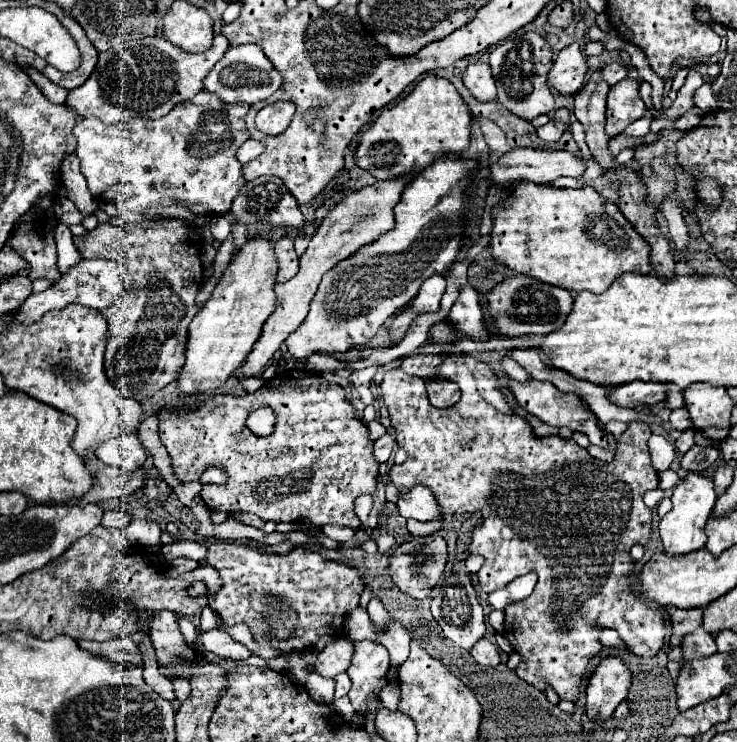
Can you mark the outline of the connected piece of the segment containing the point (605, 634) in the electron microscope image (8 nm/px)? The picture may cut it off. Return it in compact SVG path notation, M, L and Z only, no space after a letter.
M602 629L602 631L600 631L600 639L602 639L602 645L606 645L606 647L626 651L626 643L624 643L622 637L620 637L616 631L612 631L612 629Z

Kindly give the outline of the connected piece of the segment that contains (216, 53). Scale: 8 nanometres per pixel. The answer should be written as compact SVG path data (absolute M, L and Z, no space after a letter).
M214 35L214 43L204 53L184 53L160 37L144 37L130 47L116 47L100 53L98 65L88 81L68 93L66 105L80 117L96 117L102 123L120 123L130 117L160 119L178 103L202 91L202 81L228 49L224 35Z

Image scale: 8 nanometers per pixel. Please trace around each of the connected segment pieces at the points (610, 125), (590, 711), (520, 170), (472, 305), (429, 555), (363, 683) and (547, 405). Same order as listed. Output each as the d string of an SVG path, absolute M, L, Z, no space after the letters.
M634 77L622 79L614 85L608 93L608 111L606 111L606 133L616 137L620 135L630 123L644 117L646 105L638 93L640 81Z
M606 657L594 671L586 687L586 715L606 721L620 701L626 699L632 673L618 657Z
M514 149L490 165L494 183L506 181L532 181L548 183L558 177L582 177L586 161L570 151L538 151Z
M472 285L460 287L460 295L452 307L452 325L476 343L488 341L488 335L484 331L484 321L482 321L480 297Z
M428 535L428 537L416 537L406 543L402 543L392 555L390 555L390 575L392 581L398 585L398 589L414 599L426 599L430 591L442 581L444 567L446 567L446 541L440 535Z
M358 641L352 655L352 665L348 667L348 675L352 681L350 701L358 713L366 715L368 705L366 699L370 693L380 693L386 685L386 671L390 667L388 651L374 641Z
M534 379L524 383L524 385L518 383L518 381L510 381L510 389L512 389L516 401L528 413L536 415L544 423L548 423L552 427L570 427L572 431L580 431L580 433L588 435L592 445L598 445L598 447L604 447L604 449L608 447L608 431L598 421L598 417L586 407L586 403L580 399L580 395L576 395L576 393L562 393L552 383L548 383L548 381L534 381Z

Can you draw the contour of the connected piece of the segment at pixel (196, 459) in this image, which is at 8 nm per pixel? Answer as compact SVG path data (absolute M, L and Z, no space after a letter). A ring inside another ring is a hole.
M294 369L280 373L270 379L256 393L242 397L214 395L198 407L174 407L160 409L160 441L168 449L174 465L174 473L180 481L200 481L200 475L216 465L226 471L228 479L224 485L202 485L202 501L210 511L248 511L258 515L262 521L292 521L292 523L312 523L312 525L346 525L352 529L360 527L360 519L354 513L354 501L358 495L374 491L378 479L378 467L372 459L372 441L368 439L368 429L356 415L354 405L346 399L340 385L326 381L324 375L306 369ZM260 407L272 407L278 425L270 437L256 437L246 429L246 417L250 411Z

